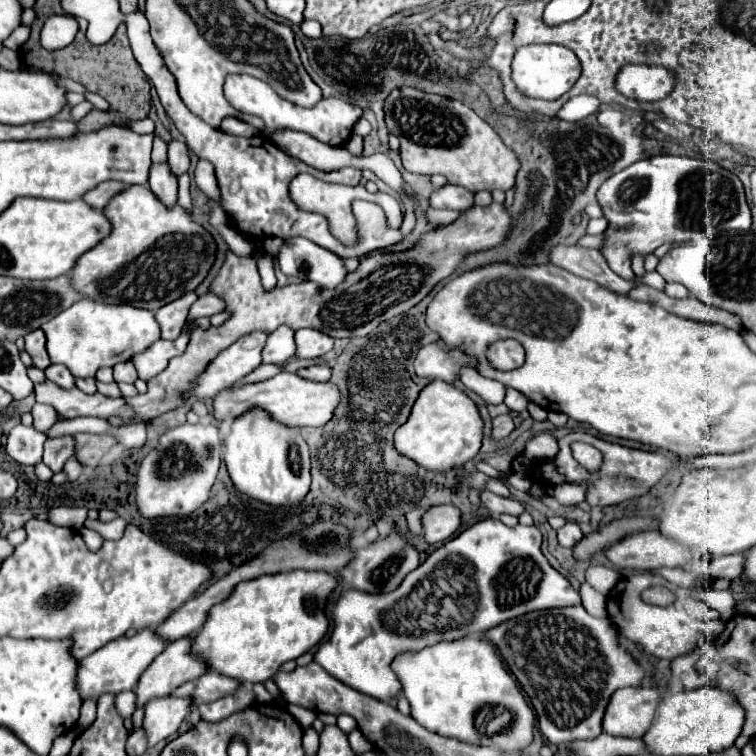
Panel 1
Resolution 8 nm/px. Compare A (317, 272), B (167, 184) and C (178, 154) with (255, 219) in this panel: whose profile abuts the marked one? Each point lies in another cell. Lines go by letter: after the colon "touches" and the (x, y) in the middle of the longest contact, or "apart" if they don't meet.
A: touches (317, 244)
B: apart
C: touches (187, 147)

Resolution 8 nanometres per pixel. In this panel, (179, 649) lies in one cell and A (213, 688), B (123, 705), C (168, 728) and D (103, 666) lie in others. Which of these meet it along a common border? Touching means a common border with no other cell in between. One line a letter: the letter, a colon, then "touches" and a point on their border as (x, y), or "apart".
A: touches (201, 675)
B: touches (136, 698)
C: touches (158, 697)
D: touches (149, 665)

